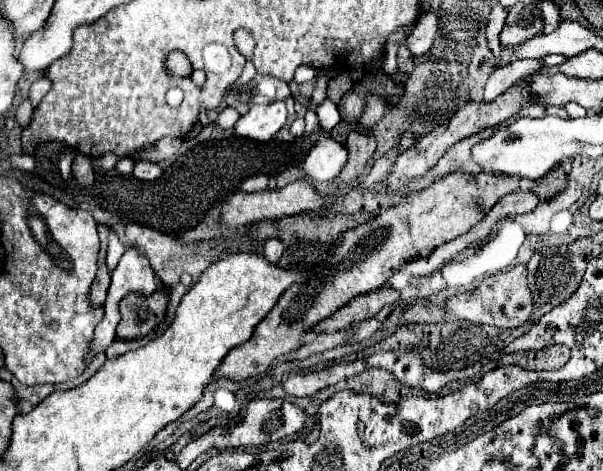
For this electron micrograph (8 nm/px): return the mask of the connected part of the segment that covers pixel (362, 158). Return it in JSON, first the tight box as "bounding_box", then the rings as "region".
{"bounding_box":[335,132,375,184],"region":[[[349,132],[345,146],[347,146],[349,158],[347,158],[347,164],[343,166],[343,170],[339,172],[339,176],[335,178],[335,182],[339,182],[339,184],[353,182],[365,170],[367,160],[375,152],[375,138],[371,134]]]}

